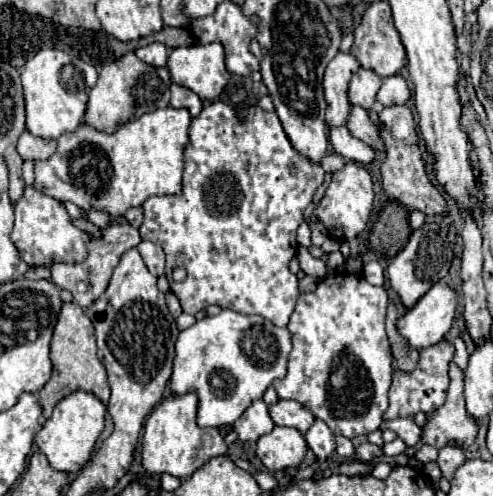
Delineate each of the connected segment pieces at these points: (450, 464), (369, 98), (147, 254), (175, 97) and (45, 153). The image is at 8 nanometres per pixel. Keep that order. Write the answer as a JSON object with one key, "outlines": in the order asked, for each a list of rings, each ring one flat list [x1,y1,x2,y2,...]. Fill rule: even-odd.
{"outlines":[[[454,441,446,443,446,445,438,451,438,467,440,467,440,471,442,471,442,475,444,475,446,479,450,479,450,475,454,475,454,471,456,471,464,461,466,461,464,451,462,451]],[[360,67,350,81,350,103,352,105,362,105,362,107,372,107,372,103,376,101,376,93,382,85,382,79,372,71,372,69,364,69]],[[142,241,138,245,138,251,140,255,144,257,144,263,146,267,150,269,152,275,162,275,164,273,164,251,158,243,152,243,152,241]],[[176,83,170,85,170,91,172,91,172,101,170,101,172,107,186,107,192,117,196,117,202,111,204,103,194,91,190,91,182,85,176,85]],[[24,131,18,139,18,153,22,159,48,159,54,153,56,141,54,139,44,139,38,135,32,135,30,131]]]}

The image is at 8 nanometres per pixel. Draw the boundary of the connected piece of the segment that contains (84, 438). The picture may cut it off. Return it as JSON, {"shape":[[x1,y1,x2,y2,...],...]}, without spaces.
{"shape":[[78,389,56,403,52,417,42,425,34,441,38,449,48,457,52,469,76,475,78,471,82,471,82,467,92,455,94,443,104,429,104,417,106,417,106,405,96,395]]}

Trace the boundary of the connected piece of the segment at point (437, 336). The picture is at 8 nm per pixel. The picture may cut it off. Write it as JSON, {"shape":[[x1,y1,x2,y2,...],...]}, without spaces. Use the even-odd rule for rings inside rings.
{"shape":[[436,283,410,309,406,309,404,315,400,315,396,319,396,329,408,341,410,349,422,351,422,349,436,345,438,341,444,339,444,335,452,327,454,313,456,313,456,293,454,293,454,289,446,283]]}

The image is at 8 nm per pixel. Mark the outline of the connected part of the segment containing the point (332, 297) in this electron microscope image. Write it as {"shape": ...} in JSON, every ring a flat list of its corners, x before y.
{"shape":[[334,273,324,277,322,281,318,281,316,291,310,293,300,293,296,307,290,315,290,323,288,323,288,331,292,335,292,351,288,355,288,373,284,379,276,379,272,385,278,393,280,399,294,399,300,401,302,405,310,407,310,411,314,413,316,419,322,419,336,435,354,439,358,435,368,435,376,429,380,429,380,423,384,421,384,411,388,407,388,389,390,389,390,381,392,381,392,351,388,345,388,337,384,331,384,319,386,319,386,307,388,307,388,293,384,287,376,287,370,285,362,275,350,275,350,273]]}

